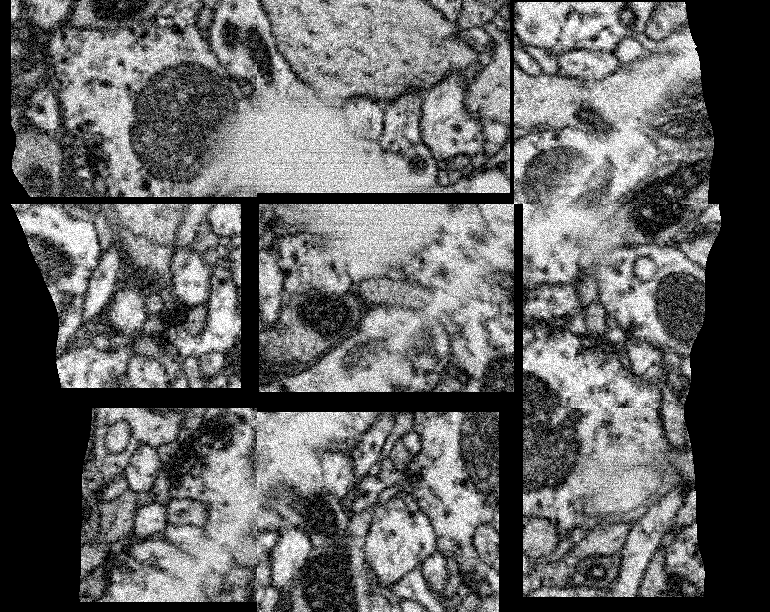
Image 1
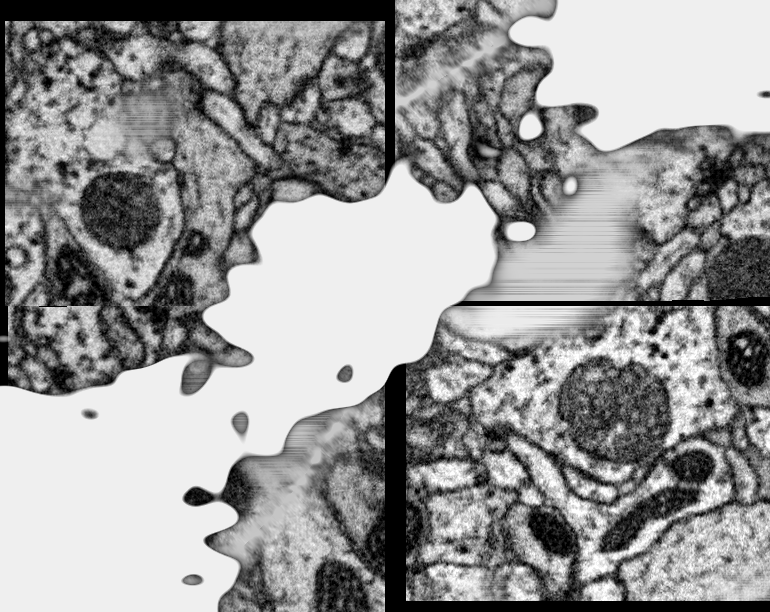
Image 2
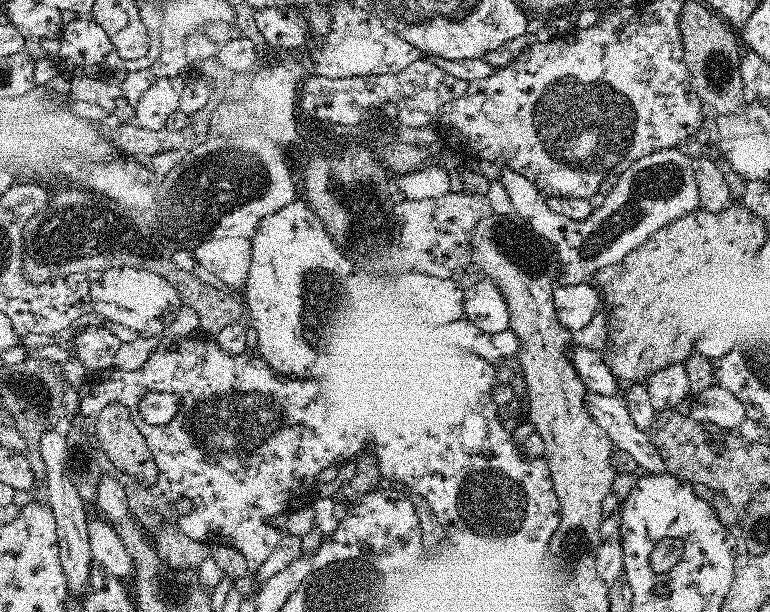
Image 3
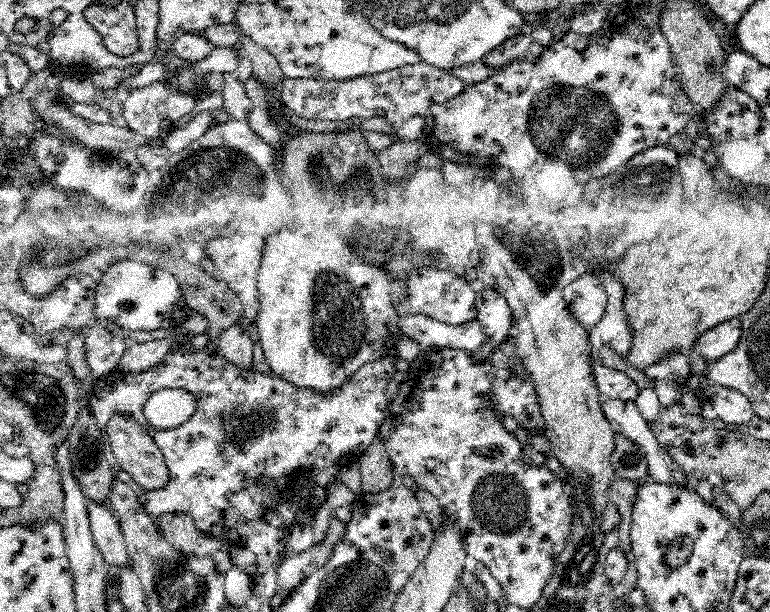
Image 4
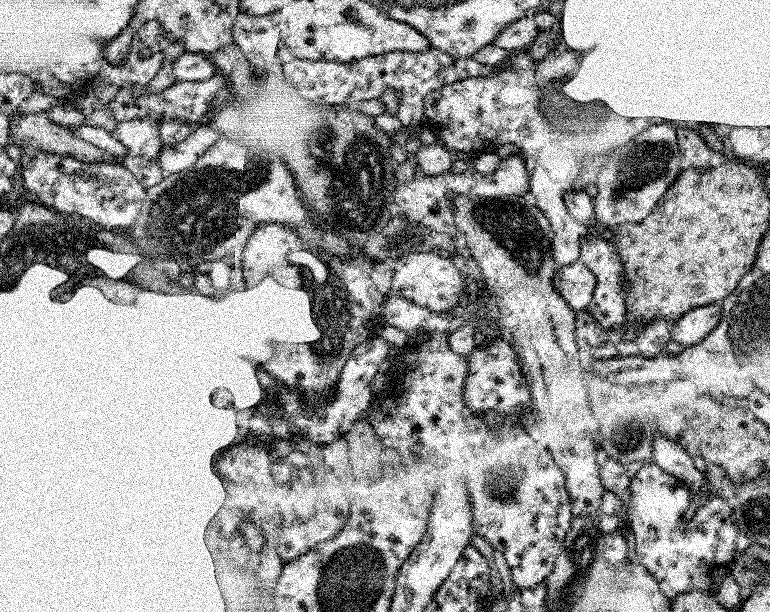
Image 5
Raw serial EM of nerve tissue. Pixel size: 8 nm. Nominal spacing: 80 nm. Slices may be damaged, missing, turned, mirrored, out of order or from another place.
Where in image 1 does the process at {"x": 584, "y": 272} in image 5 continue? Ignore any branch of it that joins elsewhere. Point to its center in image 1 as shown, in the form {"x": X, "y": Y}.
{"x": 365, "y": 116}

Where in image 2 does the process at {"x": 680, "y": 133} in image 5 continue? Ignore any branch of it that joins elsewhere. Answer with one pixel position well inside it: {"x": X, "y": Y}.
{"x": 746, "y": 493}

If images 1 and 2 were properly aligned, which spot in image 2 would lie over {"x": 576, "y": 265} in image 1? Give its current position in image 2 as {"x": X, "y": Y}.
{"x": 27, "y": 190}

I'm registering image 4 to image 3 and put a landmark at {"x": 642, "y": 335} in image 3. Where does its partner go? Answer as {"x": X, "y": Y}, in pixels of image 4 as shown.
{"x": 651, "y": 335}

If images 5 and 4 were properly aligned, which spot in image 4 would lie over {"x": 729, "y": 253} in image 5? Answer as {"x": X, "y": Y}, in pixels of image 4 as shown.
{"x": 743, "y": 269}

